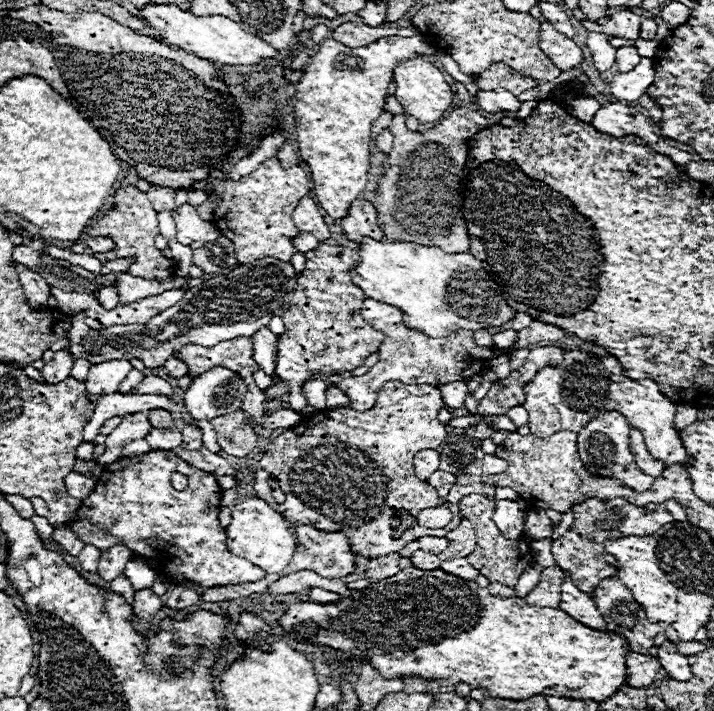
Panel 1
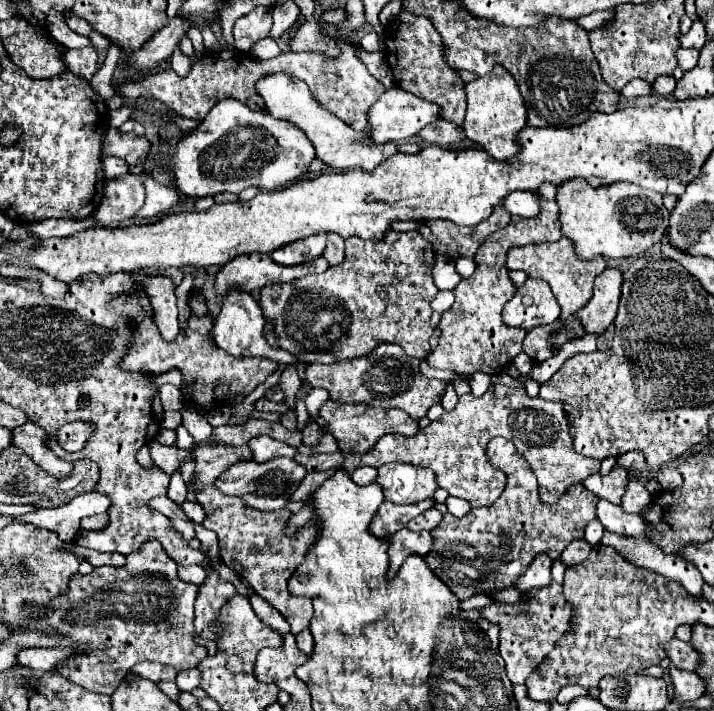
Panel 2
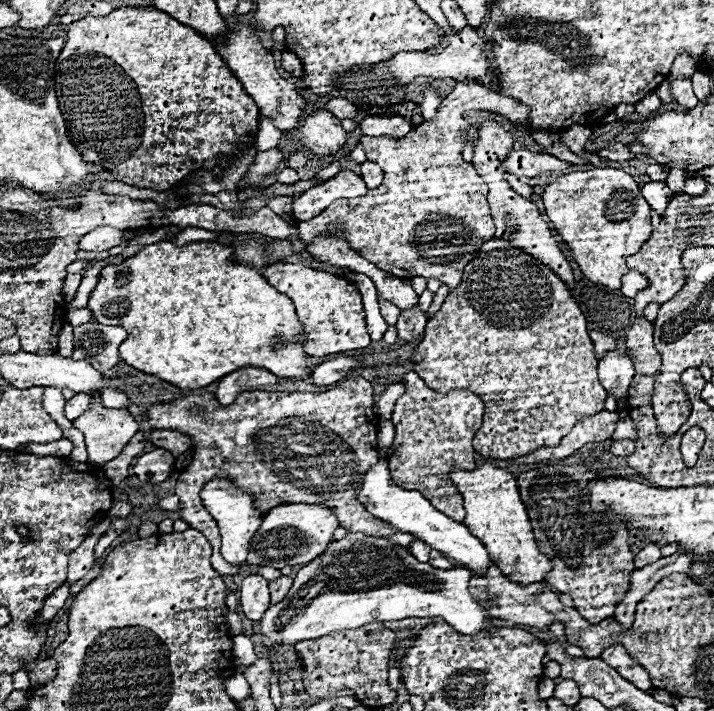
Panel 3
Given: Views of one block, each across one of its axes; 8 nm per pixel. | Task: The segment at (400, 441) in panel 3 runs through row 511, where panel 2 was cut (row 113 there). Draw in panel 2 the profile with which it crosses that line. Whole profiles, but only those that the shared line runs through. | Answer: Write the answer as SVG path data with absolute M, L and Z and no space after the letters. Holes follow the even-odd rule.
M400 12L384 30L384 42L388 46L388 64L394 72L394 82L398 88L412 92L428 102L440 106L440 118L456 126L464 120L464 82L442 58L442 38L434 30L432 22L424 16L414 16L410 12Z

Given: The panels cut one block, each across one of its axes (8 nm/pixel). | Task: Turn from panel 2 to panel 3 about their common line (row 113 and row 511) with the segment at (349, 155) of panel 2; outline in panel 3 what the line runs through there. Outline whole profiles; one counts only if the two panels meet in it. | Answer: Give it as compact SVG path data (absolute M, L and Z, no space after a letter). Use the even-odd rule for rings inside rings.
M280 504L272 508L256 534L250 540L248 546L248 558L246 564L250 566L272 566L272 568L282 568L282 566L304 566L312 562L316 556L320 556L328 544L332 542L332 532L338 528L338 520L332 514L330 508L326 506L316 506L316 504Z

